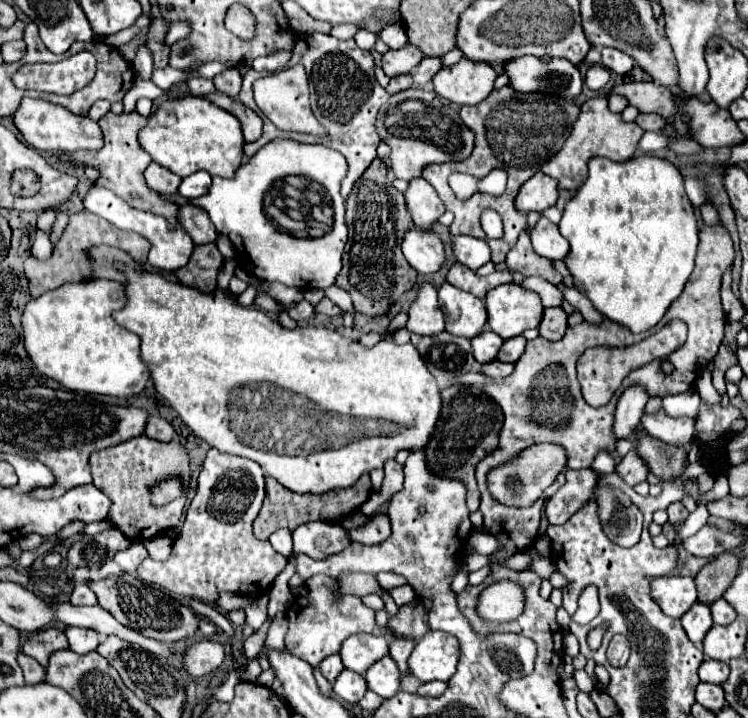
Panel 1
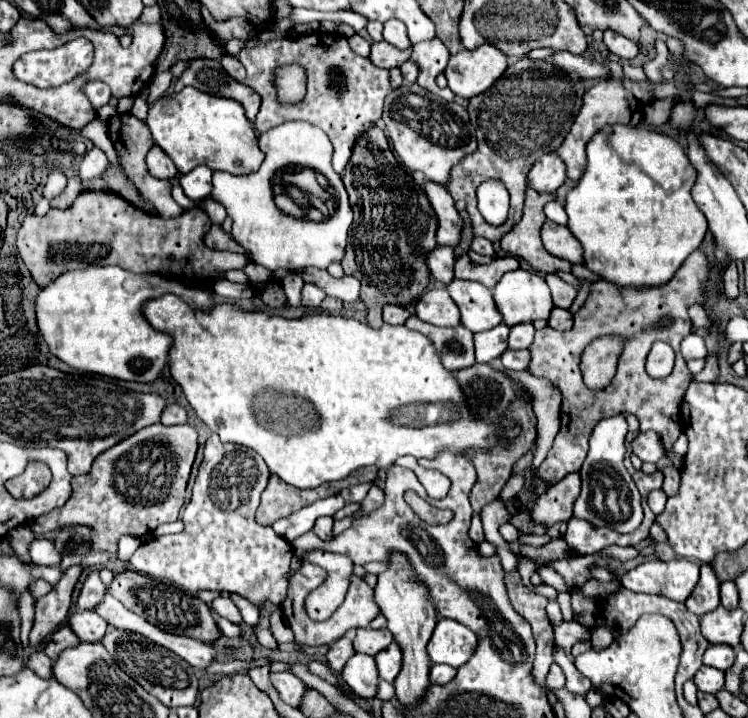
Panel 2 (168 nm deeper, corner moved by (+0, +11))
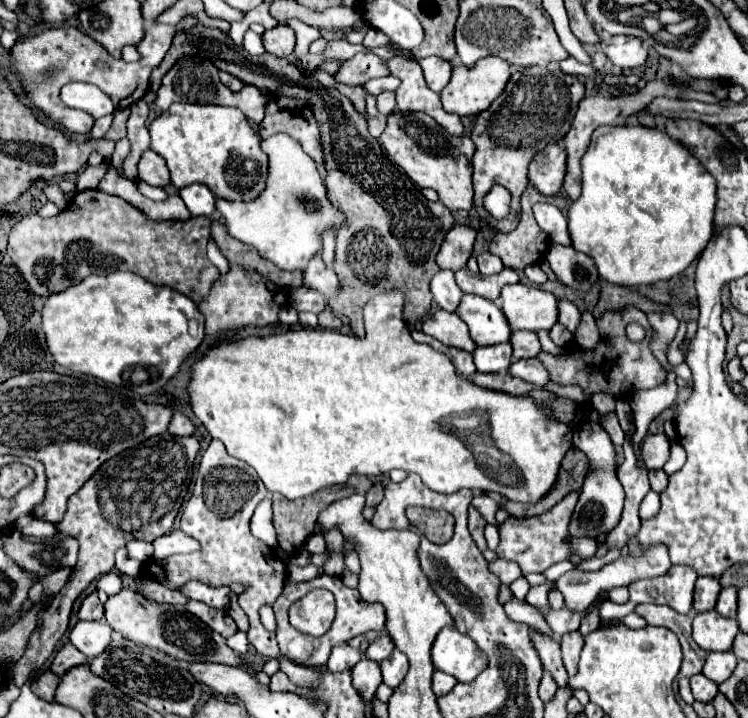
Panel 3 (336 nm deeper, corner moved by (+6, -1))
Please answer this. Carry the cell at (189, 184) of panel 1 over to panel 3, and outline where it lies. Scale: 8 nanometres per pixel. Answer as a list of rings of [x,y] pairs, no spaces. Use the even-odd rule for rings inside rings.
[[[190,184],[188,188],[182,188],[180,198],[192,216],[212,216],[212,212],[216,212],[214,196],[208,188],[204,188],[204,184]]]

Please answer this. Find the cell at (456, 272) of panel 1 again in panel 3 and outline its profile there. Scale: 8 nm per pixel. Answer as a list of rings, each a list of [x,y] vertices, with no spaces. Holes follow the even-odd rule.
[[[460,268],[456,272],[456,284],[460,286],[462,292],[478,294],[486,300],[496,300],[506,284],[516,284],[516,282],[518,282],[518,274],[512,268],[504,268],[502,272],[492,276],[482,276],[482,274],[474,276],[468,272],[468,268]]]

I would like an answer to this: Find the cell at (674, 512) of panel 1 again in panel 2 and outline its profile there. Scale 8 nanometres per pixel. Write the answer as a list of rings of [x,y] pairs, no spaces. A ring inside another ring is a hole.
[[[666,466],[664,470],[662,470],[662,474],[664,474],[664,484],[662,484],[662,490],[668,494],[668,496],[672,496],[672,492],[678,492],[678,484],[680,484],[680,470],[676,468],[676,466]]]

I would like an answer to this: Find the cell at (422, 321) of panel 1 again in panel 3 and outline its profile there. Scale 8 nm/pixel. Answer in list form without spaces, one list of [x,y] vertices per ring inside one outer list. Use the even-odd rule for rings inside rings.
[[[442,308],[434,310],[432,314],[428,314],[422,324],[420,330],[436,340],[440,340],[446,346],[454,346],[466,352],[472,352],[476,348],[474,340],[468,336],[468,328],[464,326],[464,322],[450,312],[444,312]]]

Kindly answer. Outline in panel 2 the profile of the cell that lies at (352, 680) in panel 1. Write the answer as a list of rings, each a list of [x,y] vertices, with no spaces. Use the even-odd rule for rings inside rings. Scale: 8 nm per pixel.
[[[354,654],[352,660],[348,660],[346,668],[342,670],[342,680],[350,686],[354,694],[372,700],[378,692],[378,670],[374,656]]]

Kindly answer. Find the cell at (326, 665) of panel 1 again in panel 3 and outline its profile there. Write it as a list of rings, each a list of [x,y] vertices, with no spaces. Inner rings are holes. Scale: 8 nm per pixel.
[[[342,644],[342,646],[332,648],[332,654],[330,654],[328,662],[326,662],[326,668],[328,668],[330,672],[344,672],[344,670],[354,668],[354,664],[356,664],[360,658],[362,658],[362,656],[360,656],[360,652],[358,652],[356,648],[350,648],[350,646]]]

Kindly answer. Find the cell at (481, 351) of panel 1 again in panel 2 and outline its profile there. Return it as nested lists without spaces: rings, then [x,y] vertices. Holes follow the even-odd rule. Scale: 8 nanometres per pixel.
[[[500,324],[498,328],[474,334],[476,362],[492,362],[500,358],[502,352],[508,348],[508,332],[510,328],[506,324]]]

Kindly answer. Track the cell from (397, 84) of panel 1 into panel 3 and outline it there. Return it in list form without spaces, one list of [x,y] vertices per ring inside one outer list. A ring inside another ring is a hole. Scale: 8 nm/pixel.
[[[382,92],[378,94],[378,110],[388,116],[388,112],[396,110],[396,96],[394,92]]]

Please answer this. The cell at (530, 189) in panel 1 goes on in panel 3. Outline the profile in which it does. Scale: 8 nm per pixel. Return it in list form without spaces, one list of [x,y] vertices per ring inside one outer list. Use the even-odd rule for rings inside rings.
[[[550,144],[530,162],[528,180],[544,196],[554,196],[562,188],[566,172],[566,152],[562,144]]]

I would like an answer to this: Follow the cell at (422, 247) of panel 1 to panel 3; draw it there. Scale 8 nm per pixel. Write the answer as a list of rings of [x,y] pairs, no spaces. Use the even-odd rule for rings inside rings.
[[[440,270],[430,282],[430,290],[432,290],[434,302],[448,312],[454,312],[460,298],[462,298],[462,290],[454,282],[454,272],[452,270]]]

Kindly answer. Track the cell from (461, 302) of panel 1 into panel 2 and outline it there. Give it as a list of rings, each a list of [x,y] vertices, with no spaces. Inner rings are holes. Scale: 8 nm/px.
[[[454,280],[448,288],[462,314],[462,324],[472,332],[492,330],[502,324],[502,316],[492,298],[492,290],[478,282]]]

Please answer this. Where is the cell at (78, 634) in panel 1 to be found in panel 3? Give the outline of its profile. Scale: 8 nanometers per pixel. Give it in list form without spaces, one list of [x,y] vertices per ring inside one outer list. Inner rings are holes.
[[[78,622],[70,630],[70,642],[90,660],[106,650],[112,628],[106,622]]]

